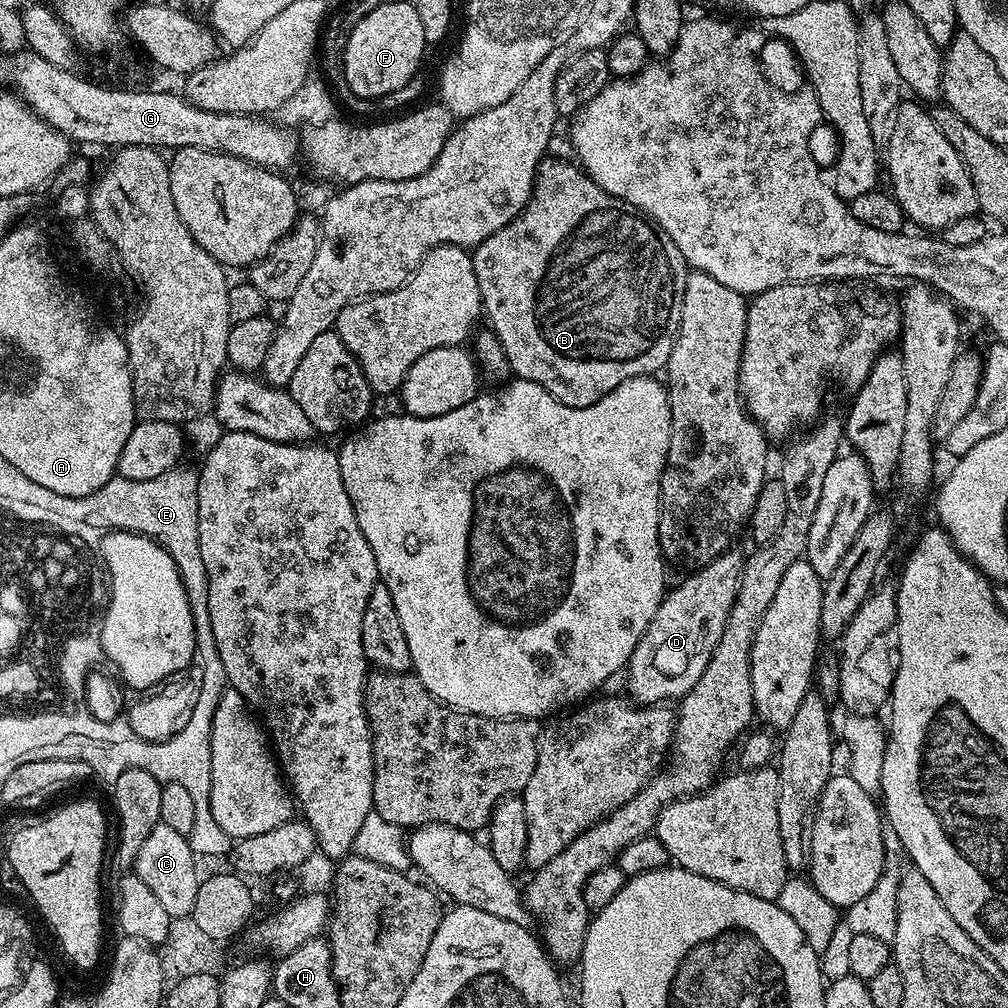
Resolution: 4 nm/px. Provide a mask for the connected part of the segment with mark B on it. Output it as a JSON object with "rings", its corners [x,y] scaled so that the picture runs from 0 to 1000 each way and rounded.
{"rings":[[[541,154],[532,166],[532,182],[528,184],[528,195],[524,197],[524,203],[519,210],[510,215],[501,226],[486,232],[486,236],[473,242],[467,247],[466,253],[470,264],[470,276],[474,276],[476,300],[482,321],[484,317],[483,324],[494,335],[502,351],[507,372],[538,383],[538,387],[550,391],[550,395],[554,395],[554,399],[562,403],[580,405],[589,403],[589,399],[601,395],[601,391],[605,391],[617,379],[630,373],[654,370],[654,365],[656,368],[662,362],[677,315],[677,296],[685,267],[673,244],[669,244],[665,232],[661,232],[661,228],[652,226],[625,200],[601,192],[601,188],[597,188],[597,185],[587,180],[570,162],[563,163],[562,160],[548,154]]]}

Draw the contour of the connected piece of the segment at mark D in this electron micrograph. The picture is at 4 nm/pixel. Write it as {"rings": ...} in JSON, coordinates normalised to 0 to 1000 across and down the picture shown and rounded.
{"rings":[[[730,546],[717,548],[710,555],[701,557],[688,571],[683,571],[672,583],[664,582],[659,588],[659,596],[653,601],[645,621],[637,629],[633,641],[629,641],[629,649],[625,649],[621,660],[623,670],[622,689],[632,699],[658,699],[660,696],[674,695],[696,673],[700,661],[716,633],[716,625],[720,625],[720,617],[724,613],[724,605],[730,596],[732,581],[736,573],[739,553],[733,552]]]}

